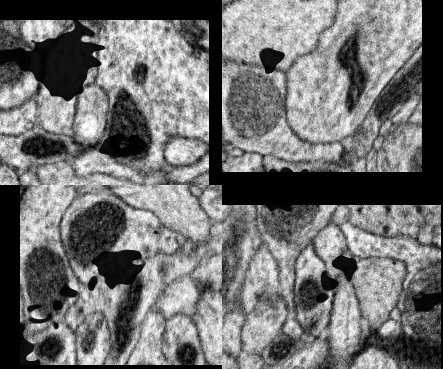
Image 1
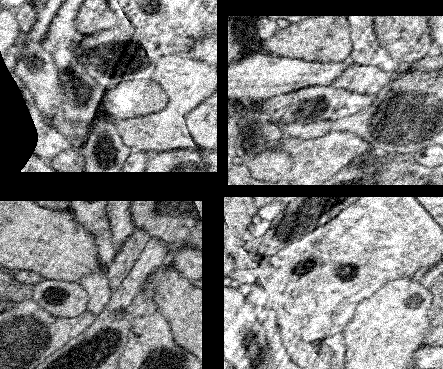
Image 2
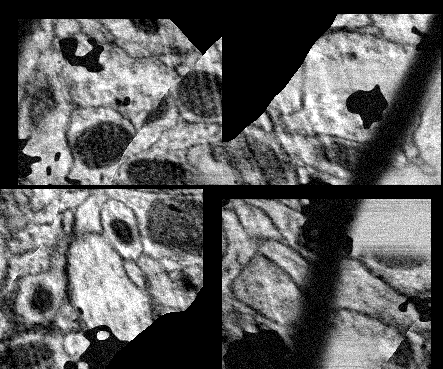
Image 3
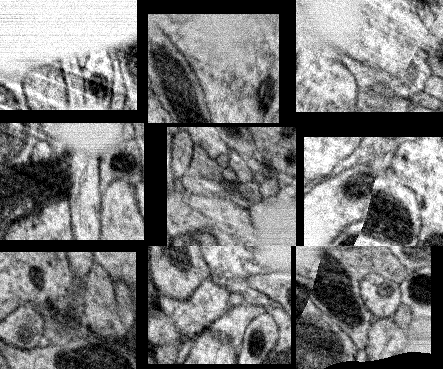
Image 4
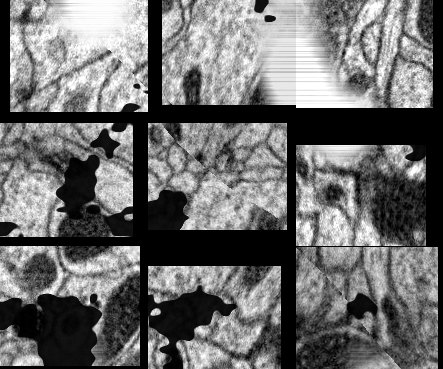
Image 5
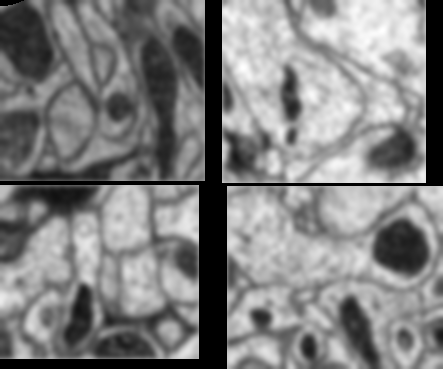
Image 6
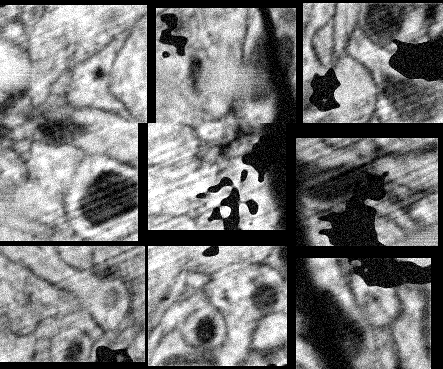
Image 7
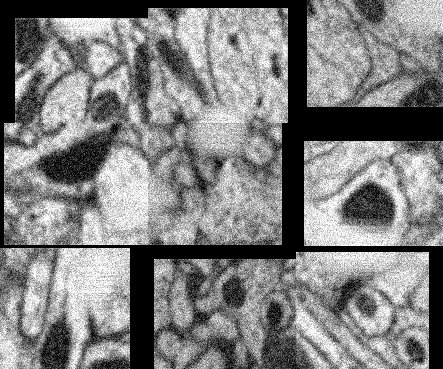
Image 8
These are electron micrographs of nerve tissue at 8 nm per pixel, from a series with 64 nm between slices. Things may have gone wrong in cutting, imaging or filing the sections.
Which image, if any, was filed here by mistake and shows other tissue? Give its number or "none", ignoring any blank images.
none

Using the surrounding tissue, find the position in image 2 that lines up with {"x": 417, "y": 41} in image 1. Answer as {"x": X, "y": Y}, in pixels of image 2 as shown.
{"x": 355, "y": 208}

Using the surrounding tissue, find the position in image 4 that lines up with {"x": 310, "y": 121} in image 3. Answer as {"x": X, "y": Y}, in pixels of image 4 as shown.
{"x": 181, "y": 35}

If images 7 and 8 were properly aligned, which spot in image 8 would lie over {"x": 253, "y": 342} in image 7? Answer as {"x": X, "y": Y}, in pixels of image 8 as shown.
{"x": 242, "y": 333}

